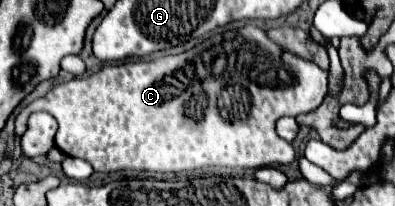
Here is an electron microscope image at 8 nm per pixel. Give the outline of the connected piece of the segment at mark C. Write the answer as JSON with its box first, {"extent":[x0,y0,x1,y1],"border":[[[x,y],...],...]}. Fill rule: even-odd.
{"extent":[16,25,328,173],"border":[[[246,25],[236,31],[218,33],[218,37],[210,37],[210,39],[202,41],[200,45],[196,45],[194,49],[184,51],[180,55],[168,55],[168,57],[160,57],[156,61],[110,65],[110,67],[102,67],[98,73],[94,73],[86,79],[72,79],[72,81],[60,83],[60,85],[52,87],[44,97],[32,101],[28,105],[28,109],[20,111],[20,115],[16,119],[16,129],[20,129],[20,133],[22,133],[26,129],[26,121],[30,117],[30,113],[34,113],[34,111],[50,113],[58,121],[56,147],[70,157],[80,157],[80,159],[88,161],[94,167],[94,171],[98,171],[98,173],[112,173],[112,171],[120,171],[120,169],[160,171],[160,173],[178,173],[178,171],[190,171],[190,169],[202,169],[202,167],[258,169],[258,167],[266,167],[272,163],[286,163],[288,165],[296,159],[294,147],[276,135],[274,125],[282,115],[300,115],[300,113],[314,111],[322,103],[326,93],[328,93],[328,71],[322,71],[316,63],[300,61],[300,57],[292,57],[292,53],[288,53],[288,51],[280,49],[276,43],[268,41],[268,37],[262,29],[258,29],[254,25]],[[220,97],[228,97],[228,121],[220,115],[220,103],[222,103]]]}

